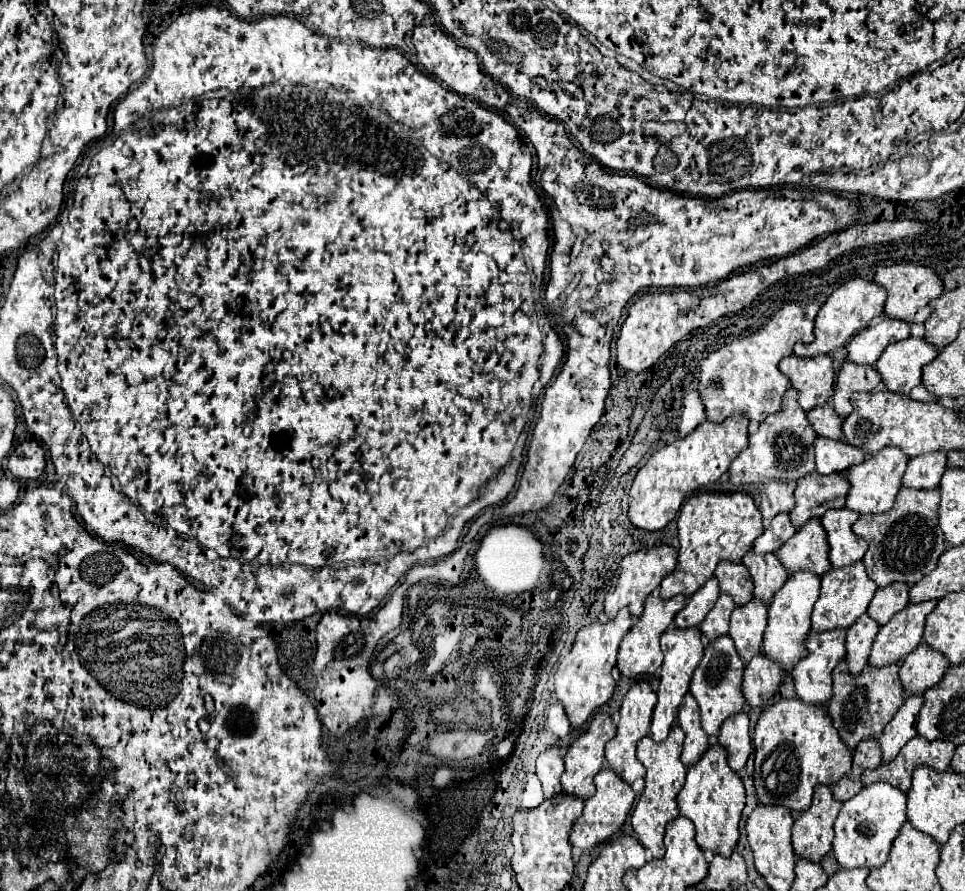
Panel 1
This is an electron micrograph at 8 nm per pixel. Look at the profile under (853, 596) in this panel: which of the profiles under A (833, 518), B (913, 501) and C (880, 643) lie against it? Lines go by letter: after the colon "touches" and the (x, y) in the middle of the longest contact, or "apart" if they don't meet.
A: touches (846, 565)
B: touches (867, 574)
C: apart

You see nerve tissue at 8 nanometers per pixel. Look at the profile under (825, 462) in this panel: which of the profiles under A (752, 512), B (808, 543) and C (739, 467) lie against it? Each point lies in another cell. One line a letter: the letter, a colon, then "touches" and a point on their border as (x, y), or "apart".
A: apart
B: apart
C: touches (813, 453)

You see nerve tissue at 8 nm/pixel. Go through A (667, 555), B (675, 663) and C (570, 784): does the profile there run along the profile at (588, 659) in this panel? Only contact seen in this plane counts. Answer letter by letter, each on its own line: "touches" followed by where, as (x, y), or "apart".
A: touches (621, 609)
B: apart
C: touches (588, 720)

